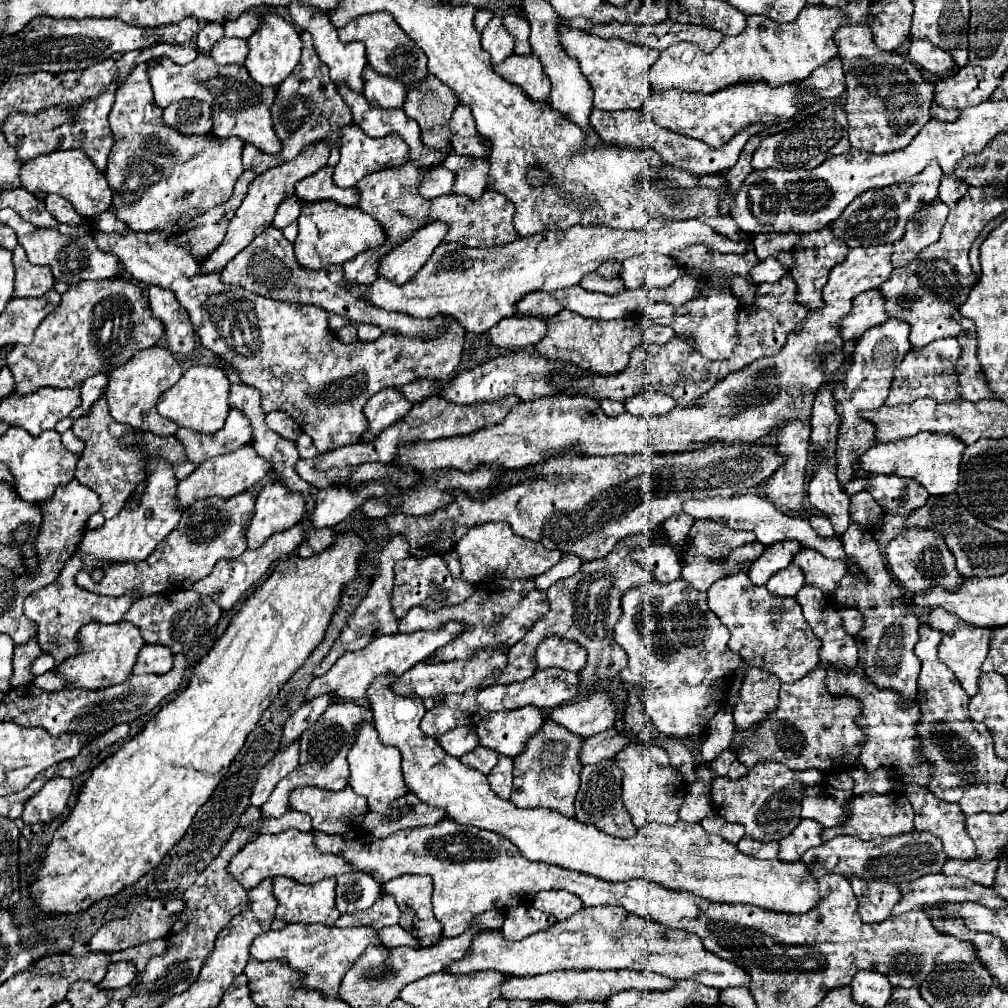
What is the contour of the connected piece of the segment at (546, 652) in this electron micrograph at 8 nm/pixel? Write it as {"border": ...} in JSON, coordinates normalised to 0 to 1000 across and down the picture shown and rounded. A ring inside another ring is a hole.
{"border":[[[544,632],[532,642],[532,662],[556,662],[565,666],[575,666],[581,658],[581,646],[571,638],[556,632]]]}

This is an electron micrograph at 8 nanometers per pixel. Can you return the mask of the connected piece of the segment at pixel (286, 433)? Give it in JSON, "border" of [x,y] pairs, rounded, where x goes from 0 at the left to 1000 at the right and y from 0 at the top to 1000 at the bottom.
{"border":[[[270,408],[264,412],[264,422],[274,428],[276,432],[280,432],[282,436],[294,436],[298,432],[298,422],[282,408]]]}

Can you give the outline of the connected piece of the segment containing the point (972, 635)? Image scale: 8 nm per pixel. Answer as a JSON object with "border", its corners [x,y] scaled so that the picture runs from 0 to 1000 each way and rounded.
{"border":[[[925,604],[921,618],[937,628],[937,634],[931,642],[931,652],[933,656],[950,672],[954,684],[964,691],[970,688],[970,672],[974,668],[974,658],[980,652],[982,644],[982,634],[986,624],[972,624],[966,620],[960,620],[958,616],[952,616],[952,612],[944,612],[944,608],[937,608],[937,604]]]}

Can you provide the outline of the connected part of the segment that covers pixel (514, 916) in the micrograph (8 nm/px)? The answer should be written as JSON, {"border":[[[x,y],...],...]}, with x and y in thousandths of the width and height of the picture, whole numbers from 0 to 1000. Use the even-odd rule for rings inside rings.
{"border":[[[512,898],[508,902],[502,902],[502,914],[500,914],[498,926],[506,934],[514,934],[520,928],[524,930],[530,924],[544,922],[550,916],[552,916],[552,912],[548,908],[544,908],[544,906],[540,906],[540,904],[534,904],[530,900]]]}

